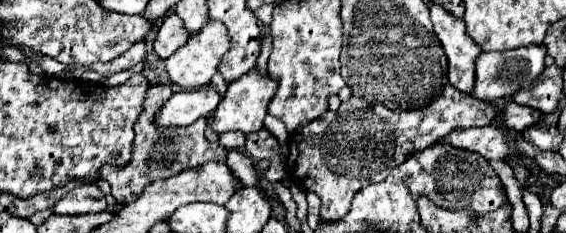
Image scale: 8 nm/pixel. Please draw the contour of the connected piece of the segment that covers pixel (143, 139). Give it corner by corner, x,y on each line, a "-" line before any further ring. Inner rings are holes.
150,86
142,104
142,114
138,116
136,124
134,124
134,144
132,144
132,158
126,166
122,168
102,168
100,170
100,178
110,182
112,186
112,196
118,202
132,202
136,200
136,196
140,194
138,186
146,186
152,182
152,178
148,174
158,172
158,168
170,168
172,176
180,174
182,170
188,168
198,168
206,162
226,162
226,154
228,150
216,142
206,140
204,130
206,130
206,118
196,120
196,124
190,126
174,126
174,128
162,128
156,124
156,114
160,112
160,108
164,106
164,102
170,98
170,86

